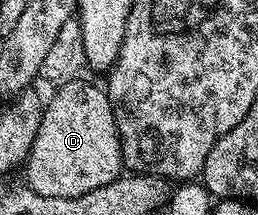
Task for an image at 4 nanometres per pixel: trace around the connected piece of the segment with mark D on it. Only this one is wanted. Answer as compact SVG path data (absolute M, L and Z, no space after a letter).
M84 77L74 82L63 82L56 87L53 99L45 102L43 120L39 124L39 132L35 136L35 144L25 161L23 175L28 189L39 192L39 196L83 196L87 192L95 192L95 188L103 188L115 179L122 177L121 141L115 124L115 112L109 103L109 95L93 82L85 82Z

